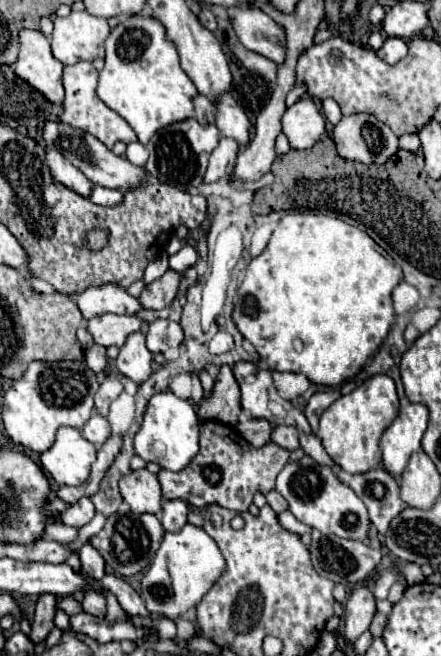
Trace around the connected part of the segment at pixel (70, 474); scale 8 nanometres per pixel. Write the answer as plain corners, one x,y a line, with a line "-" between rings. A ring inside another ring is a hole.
59,427
53,447
41,453
41,467
59,485
83,485
95,463
95,453
95,445
79,429

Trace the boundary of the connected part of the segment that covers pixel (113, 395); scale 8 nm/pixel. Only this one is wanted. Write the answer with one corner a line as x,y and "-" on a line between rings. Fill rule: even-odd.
109,373
105,377
105,381
101,383
97,395
95,395
95,409
101,413
101,415
107,415
109,413
109,405
111,401
115,401
123,391
123,385
119,381
119,377
115,373

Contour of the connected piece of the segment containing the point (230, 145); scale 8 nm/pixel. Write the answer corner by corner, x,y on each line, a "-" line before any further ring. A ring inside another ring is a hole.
221,137
219,145
215,147
215,151
209,157
209,167
207,167
203,181
211,183
211,181
219,181
219,179
229,179
233,175
237,151
239,151
239,145
235,139

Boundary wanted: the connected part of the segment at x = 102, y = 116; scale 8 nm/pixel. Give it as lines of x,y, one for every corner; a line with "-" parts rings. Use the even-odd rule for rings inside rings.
77,61
75,65
67,65
63,69
63,85
65,85
65,101
63,101
63,113
61,113
61,121
81,129
81,131
87,131
91,133
93,137
97,137
105,147
113,149
113,145
117,141
123,141
125,145
127,143
133,143
137,141
137,135
135,131
129,127
129,123
117,115
113,109
109,109
95,93
97,89
97,69
91,65
91,61

